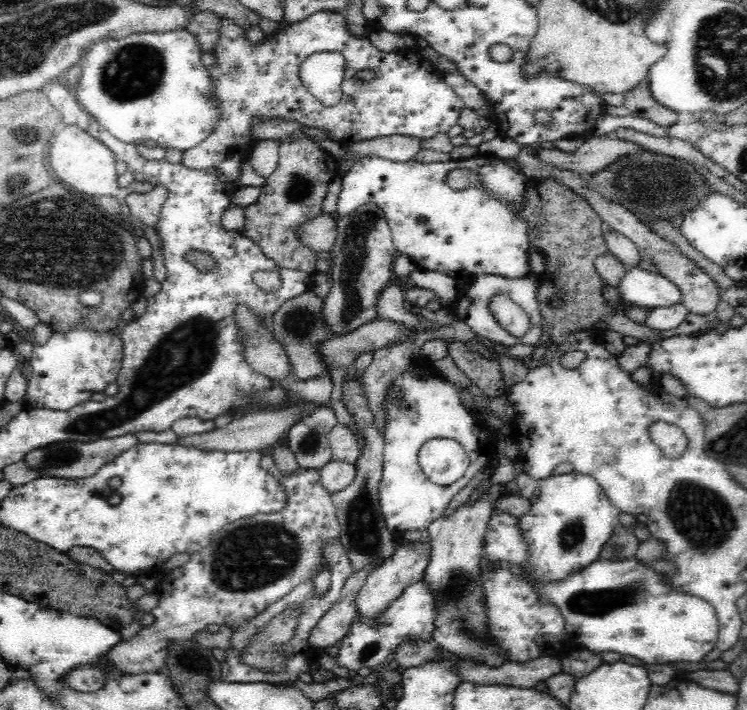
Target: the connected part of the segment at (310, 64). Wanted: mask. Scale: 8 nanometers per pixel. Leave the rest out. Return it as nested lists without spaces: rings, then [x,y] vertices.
[[[314,53],[305,58],[299,70],[302,84],[324,105],[340,102],[345,58],[340,53]]]

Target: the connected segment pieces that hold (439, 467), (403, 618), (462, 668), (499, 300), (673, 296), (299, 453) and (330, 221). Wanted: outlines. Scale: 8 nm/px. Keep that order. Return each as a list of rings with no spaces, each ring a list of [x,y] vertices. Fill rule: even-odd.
[[[452,439],[426,441],[421,446],[417,459],[423,474],[438,486],[460,480],[469,466],[466,449]]]
[[[424,579],[410,583],[374,620],[376,628],[368,622],[352,622],[348,634],[340,642],[340,651],[335,658],[340,667],[349,671],[377,667],[394,653],[405,641],[431,641],[435,632],[436,598],[434,591]]]
[[[541,657],[526,663],[506,662],[499,668],[486,665],[456,665],[457,674],[462,682],[468,681],[478,685],[505,685],[522,689],[535,689],[538,682],[550,676],[563,673],[563,662],[557,657]]]
[[[504,291],[492,297],[488,309],[500,326],[514,337],[521,337],[532,327],[528,315],[518,304],[514,304],[508,294],[504,294]]]
[[[627,268],[618,285],[619,294],[634,307],[655,309],[682,303],[680,289],[660,272]]]
[[[322,406],[288,430],[286,446],[294,453],[298,466],[321,469],[331,461],[329,432],[338,424],[335,411]]]
[[[321,214],[295,230],[297,239],[315,252],[328,252],[337,235],[336,215]]]

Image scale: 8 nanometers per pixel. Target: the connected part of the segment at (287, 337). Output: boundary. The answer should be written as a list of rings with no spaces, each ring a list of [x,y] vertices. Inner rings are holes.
[[[313,291],[304,292],[300,296],[286,300],[273,314],[272,335],[282,344],[287,354],[291,374],[298,376],[300,380],[316,378],[326,373],[326,363],[316,349],[318,344],[332,337],[332,331],[328,329],[328,323],[322,317],[322,304],[324,304],[324,297],[316,296]]]

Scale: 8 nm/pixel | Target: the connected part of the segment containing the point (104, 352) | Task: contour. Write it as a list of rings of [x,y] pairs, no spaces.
[[[76,326],[68,331],[60,333],[56,331],[45,344],[34,346],[31,354],[30,366],[31,376],[27,388],[27,408],[68,410],[73,406],[90,400],[91,394],[104,393],[108,384],[112,384],[118,377],[120,366],[122,366],[122,338],[112,332],[96,331],[91,326]]]

